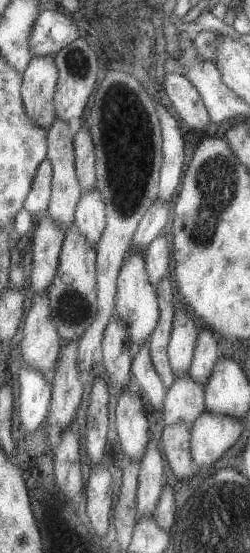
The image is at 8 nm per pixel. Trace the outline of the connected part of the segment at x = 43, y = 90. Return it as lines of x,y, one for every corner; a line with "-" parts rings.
32,55
32,58
30,58
26,68
22,72
19,93
24,110
26,111
27,117
31,120
31,123
40,125
45,131
47,131
47,128
55,117
53,92
56,80
57,68
51,56

